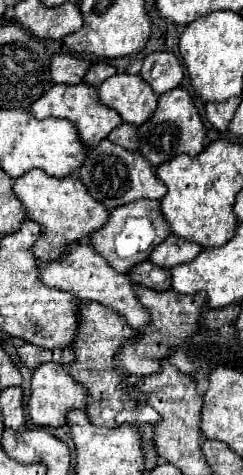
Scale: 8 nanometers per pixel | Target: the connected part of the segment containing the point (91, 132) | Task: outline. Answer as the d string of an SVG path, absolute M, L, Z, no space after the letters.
M80 83L80 85L54 85L50 87L34 105L32 105L32 113L36 119L46 119L46 117L62 117L68 119L76 125L80 137L84 139L84 143L88 147L96 147L102 139L108 137L108 133L122 123L122 117L114 111L108 109L106 105L100 105L100 101L96 101L96 87L88 85L88 83Z

